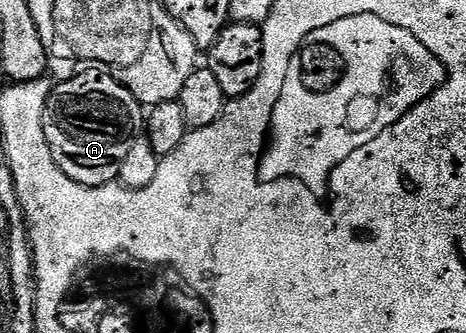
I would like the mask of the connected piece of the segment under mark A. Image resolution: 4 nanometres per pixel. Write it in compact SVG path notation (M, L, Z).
M93 66L81 70L78 76L52 85L41 125L53 161L75 182L88 188L98 188L117 180L134 136L143 124L143 106L112 74Z

